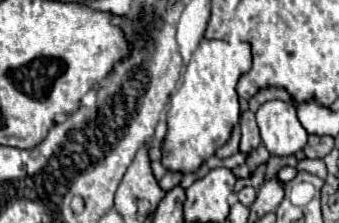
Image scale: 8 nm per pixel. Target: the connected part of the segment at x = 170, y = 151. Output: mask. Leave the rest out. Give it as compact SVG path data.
M202 40L194 50L182 88L170 98L168 132L162 146L162 164L168 170L194 172L208 160L226 140L240 120L240 104L236 84L252 66L252 46L248 42L228 44L222 40Z

